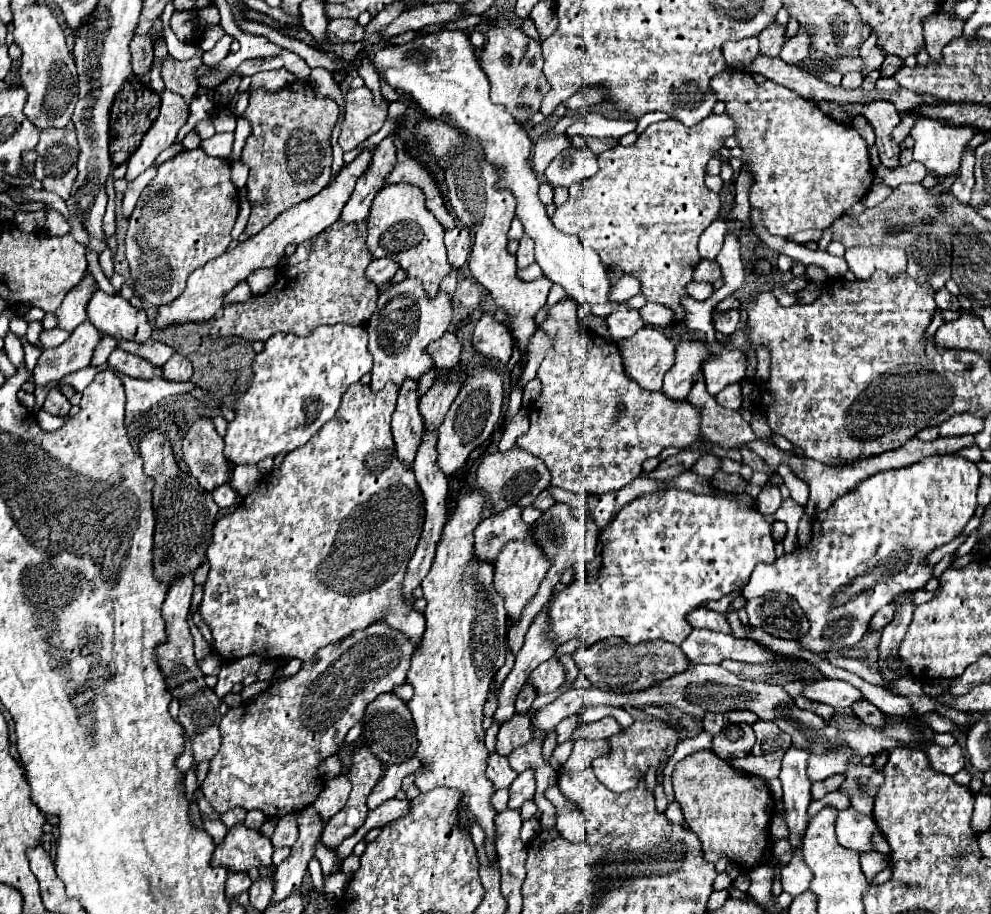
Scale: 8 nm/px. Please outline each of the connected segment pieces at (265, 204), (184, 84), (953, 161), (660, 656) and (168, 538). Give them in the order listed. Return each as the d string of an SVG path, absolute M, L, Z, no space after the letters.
M293 82L277 92L265 88L251 90L249 106L241 118L251 124L241 162L249 166L247 192L253 208L245 234L253 236L281 212L313 198L329 184L333 160L331 132L339 118L339 106L333 98L319 98L309 82Z
M201 30L197 32L197 38L193 40L193 44L197 46L197 54L193 58L179 62L167 54L167 58L163 60L163 68L161 68L161 78L165 82L165 88L179 94L187 102L187 106L191 104L191 100L195 98L197 88L199 88L195 72L203 66L203 60L201 60L203 50L199 46L199 34L201 34Z
M921 116L921 118L917 118L917 122L911 128L909 136L915 140L913 160L923 162L925 168L929 172L933 172L933 174L949 176L949 174L955 174L959 170L961 152L963 152L965 144L973 138L973 128L971 126L953 126L953 124L947 124L943 120L935 120L935 118L929 118L929 116Z
M621 638L601 640L593 646L581 648L575 654L575 660L581 672L591 680L591 684L599 690L613 690L617 694L629 694L637 690L645 690L657 682L663 682L679 672L687 670L687 656L679 646L671 642L641 642L641 644L627 644Z
M151 430L139 442L139 454L145 460L145 474L155 480L153 488L153 506L157 514L155 526L155 574L163 582L173 582L179 576L185 576L199 568L205 560L205 552L211 544L215 516L219 506L213 502L211 492L203 490L199 482L183 472L171 448L169 438L161 430Z

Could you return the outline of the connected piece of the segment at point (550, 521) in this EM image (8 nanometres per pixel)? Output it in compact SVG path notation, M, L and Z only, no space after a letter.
M557 502L551 510L545 510L543 516L535 522L535 536L537 536L541 548L545 550L545 554L549 554L553 566L551 566L549 574L545 576L545 580L541 582L539 592L527 602L525 610L521 612L521 618L509 628L509 636L507 636L507 638L509 638L509 650L511 650L513 654L517 654L517 652L521 650L523 638L525 638L525 634L527 634L533 618L545 608L545 604L547 604L549 598L553 596L553 588L555 588L555 584L561 580L561 574L563 574L567 568L571 568L577 560L591 562L591 560L595 558L595 546L597 546L597 542L599 542L599 530L597 530L595 522L593 522L591 518L583 518L583 520L573 518L569 506L565 506L565 504L561 504L561 502Z

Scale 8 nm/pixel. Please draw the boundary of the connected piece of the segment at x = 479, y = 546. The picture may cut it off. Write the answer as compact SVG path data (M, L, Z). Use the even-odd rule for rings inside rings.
M509 506L491 514L475 528L475 554L479 560L495 562L505 542L525 538L529 526L523 522L521 512L521 506Z

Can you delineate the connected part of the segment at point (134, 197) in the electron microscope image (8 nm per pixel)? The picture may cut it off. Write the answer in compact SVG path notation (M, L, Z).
M151 166L151 168L147 168L143 174L139 174L135 180L129 182L129 186L127 186L125 194L123 194L123 206L121 206L121 212L123 212L125 218L131 216L131 212L133 212L133 208L135 208L141 192L143 192L143 188L155 178L155 174L157 174L157 168Z

